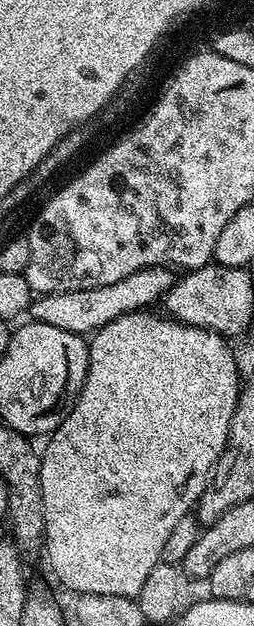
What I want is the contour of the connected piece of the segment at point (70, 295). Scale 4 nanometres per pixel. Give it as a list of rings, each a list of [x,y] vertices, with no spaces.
[[[162,267],[145,268],[111,285],[90,287],[88,290],[51,292],[39,295],[31,301],[28,314],[33,321],[38,320],[46,325],[59,327],[60,330],[65,330],[68,333],[88,336],[98,331],[108,322],[114,321],[116,317],[123,316],[124,313],[141,311],[142,309],[151,307],[152,305],[150,304],[156,301],[159,303],[165,297],[167,290],[174,284],[175,279],[175,273],[171,269]]]

